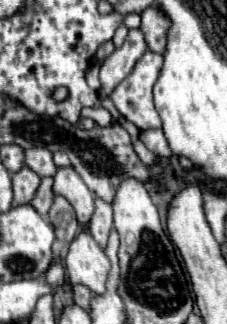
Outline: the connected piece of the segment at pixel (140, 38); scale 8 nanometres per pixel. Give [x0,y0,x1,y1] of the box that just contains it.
[100,30,148,96]

